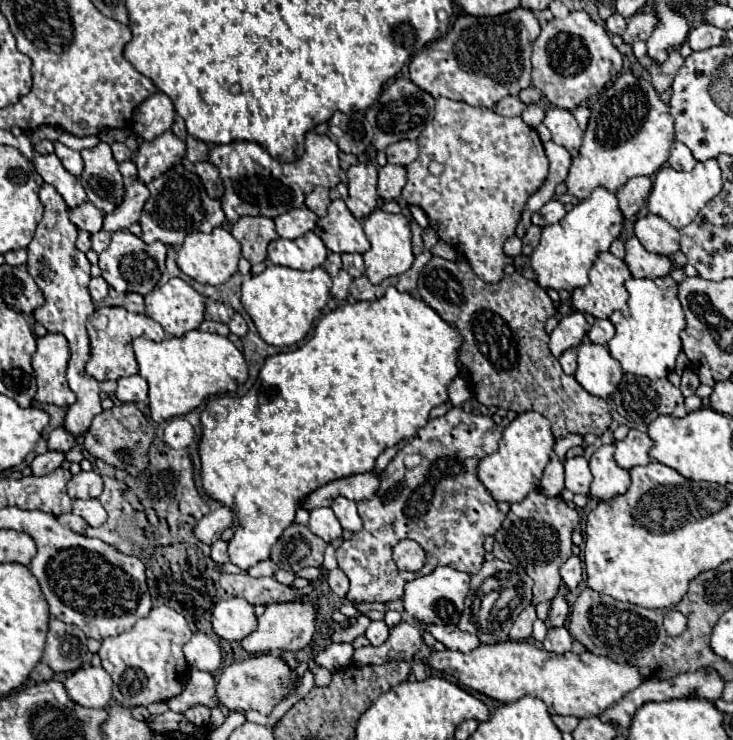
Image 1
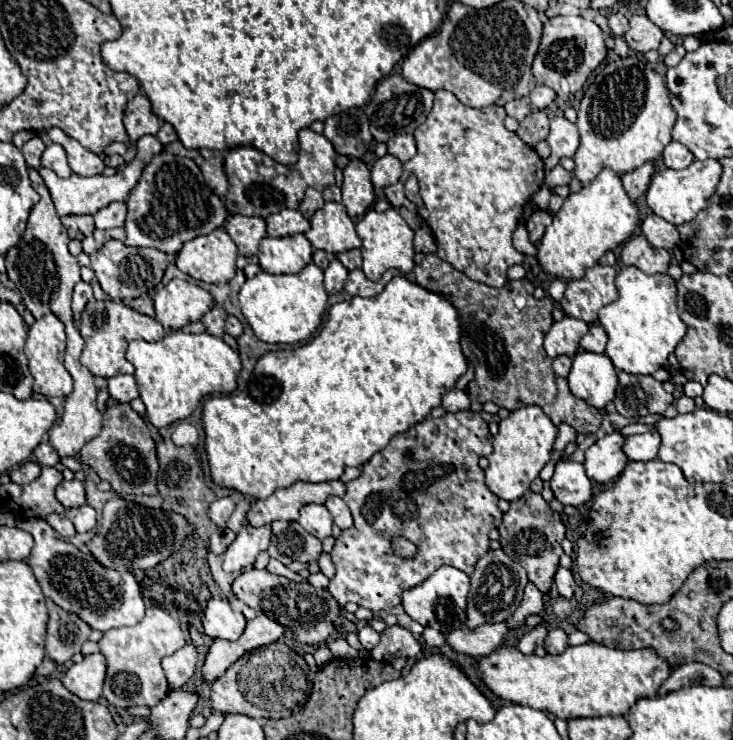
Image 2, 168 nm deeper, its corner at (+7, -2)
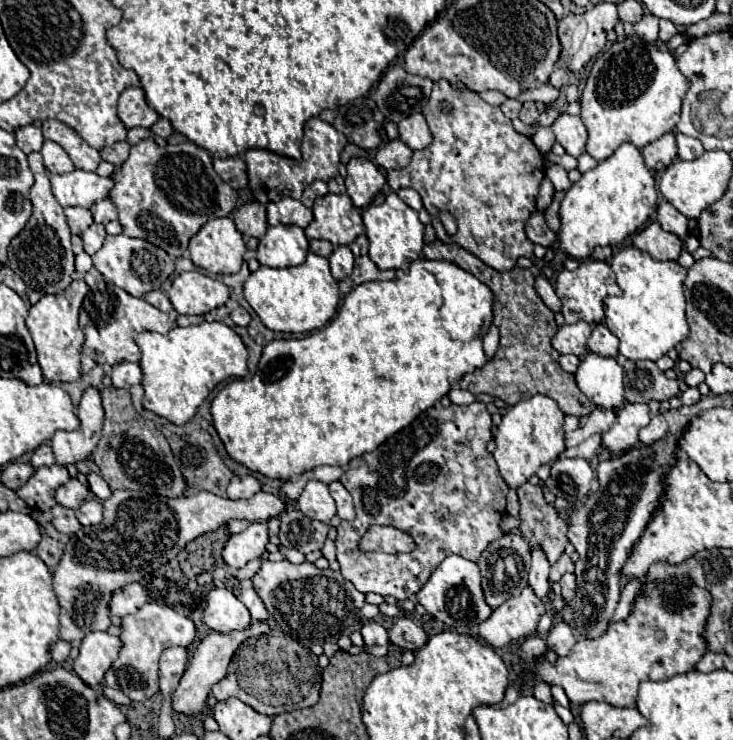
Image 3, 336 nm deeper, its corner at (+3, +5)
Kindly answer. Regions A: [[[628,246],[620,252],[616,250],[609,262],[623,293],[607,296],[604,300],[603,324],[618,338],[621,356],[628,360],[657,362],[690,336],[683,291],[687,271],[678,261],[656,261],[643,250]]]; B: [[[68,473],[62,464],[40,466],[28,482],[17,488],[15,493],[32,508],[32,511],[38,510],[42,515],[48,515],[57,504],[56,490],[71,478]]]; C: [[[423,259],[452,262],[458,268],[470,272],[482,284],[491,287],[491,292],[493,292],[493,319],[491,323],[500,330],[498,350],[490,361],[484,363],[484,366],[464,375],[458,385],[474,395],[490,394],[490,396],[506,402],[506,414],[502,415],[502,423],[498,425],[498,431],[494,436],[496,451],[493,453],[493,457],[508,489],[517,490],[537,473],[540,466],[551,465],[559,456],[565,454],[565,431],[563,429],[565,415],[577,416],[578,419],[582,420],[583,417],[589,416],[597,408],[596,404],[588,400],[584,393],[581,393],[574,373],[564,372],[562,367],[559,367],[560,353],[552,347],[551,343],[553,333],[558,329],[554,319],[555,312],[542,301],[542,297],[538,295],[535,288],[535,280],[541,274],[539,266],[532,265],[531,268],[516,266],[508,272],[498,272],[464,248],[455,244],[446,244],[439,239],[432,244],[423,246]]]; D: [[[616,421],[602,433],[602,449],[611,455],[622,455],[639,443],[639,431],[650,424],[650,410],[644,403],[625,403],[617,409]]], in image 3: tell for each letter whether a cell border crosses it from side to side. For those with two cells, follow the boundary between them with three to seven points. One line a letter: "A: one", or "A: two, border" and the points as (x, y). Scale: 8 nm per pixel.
A: one
B: one
C: two, border (507, 407), (536, 393), (542, 393), (547, 395), (565, 414)
D: one

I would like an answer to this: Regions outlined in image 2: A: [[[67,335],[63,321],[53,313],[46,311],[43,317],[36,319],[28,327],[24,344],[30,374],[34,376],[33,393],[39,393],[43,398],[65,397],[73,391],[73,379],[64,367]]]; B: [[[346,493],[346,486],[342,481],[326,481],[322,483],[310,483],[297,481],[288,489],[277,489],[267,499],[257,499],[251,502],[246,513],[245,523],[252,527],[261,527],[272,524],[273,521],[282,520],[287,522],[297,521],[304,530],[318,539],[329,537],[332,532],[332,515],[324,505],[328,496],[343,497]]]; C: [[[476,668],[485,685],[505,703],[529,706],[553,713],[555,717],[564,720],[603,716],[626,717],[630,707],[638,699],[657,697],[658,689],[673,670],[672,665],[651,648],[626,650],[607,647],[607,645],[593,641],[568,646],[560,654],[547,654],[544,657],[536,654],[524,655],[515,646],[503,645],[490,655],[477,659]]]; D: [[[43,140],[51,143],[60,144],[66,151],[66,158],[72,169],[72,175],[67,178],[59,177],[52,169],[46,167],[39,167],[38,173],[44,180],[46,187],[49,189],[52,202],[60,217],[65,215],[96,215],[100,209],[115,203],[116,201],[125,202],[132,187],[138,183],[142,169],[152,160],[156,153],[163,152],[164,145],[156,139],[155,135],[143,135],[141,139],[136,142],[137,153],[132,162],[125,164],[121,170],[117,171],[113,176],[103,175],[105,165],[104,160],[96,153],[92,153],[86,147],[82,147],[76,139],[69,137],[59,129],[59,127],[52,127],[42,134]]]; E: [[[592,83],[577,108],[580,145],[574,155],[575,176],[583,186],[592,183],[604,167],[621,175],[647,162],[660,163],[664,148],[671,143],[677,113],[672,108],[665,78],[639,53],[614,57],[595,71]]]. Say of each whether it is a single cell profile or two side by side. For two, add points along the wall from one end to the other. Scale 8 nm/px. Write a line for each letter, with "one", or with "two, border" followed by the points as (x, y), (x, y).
A: one
B: two, border (323, 504), (307, 502), (299, 509), (297, 520)
C: one
D: two, border (73, 172), (82, 176), (102, 174)
E: one

